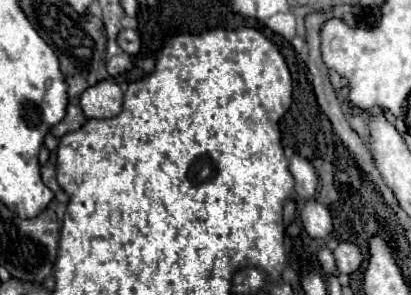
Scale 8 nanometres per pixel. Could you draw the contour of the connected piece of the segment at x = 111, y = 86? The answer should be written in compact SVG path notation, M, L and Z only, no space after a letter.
M102 80L82 94L80 106L86 118L112 118L122 110L122 90L116 82Z

